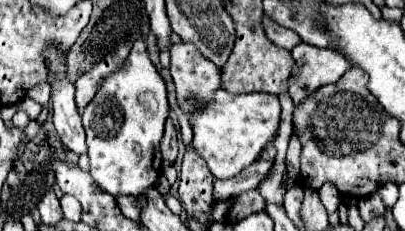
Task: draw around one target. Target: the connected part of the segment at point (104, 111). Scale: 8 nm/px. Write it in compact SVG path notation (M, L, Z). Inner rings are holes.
M140 37L123 67L103 79L93 101L83 111L91 175L107 193L113 197L139 195L155 185L161 169L159 141L167 117L169 103L165 81L149 61L145 43Z

